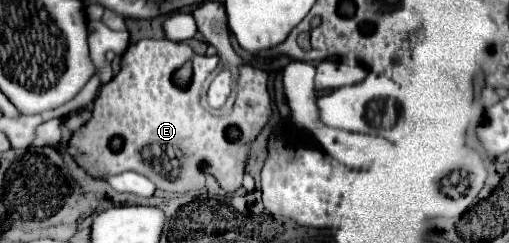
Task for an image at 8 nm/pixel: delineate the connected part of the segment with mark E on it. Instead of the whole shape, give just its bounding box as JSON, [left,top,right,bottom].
[68,39,272,193]

